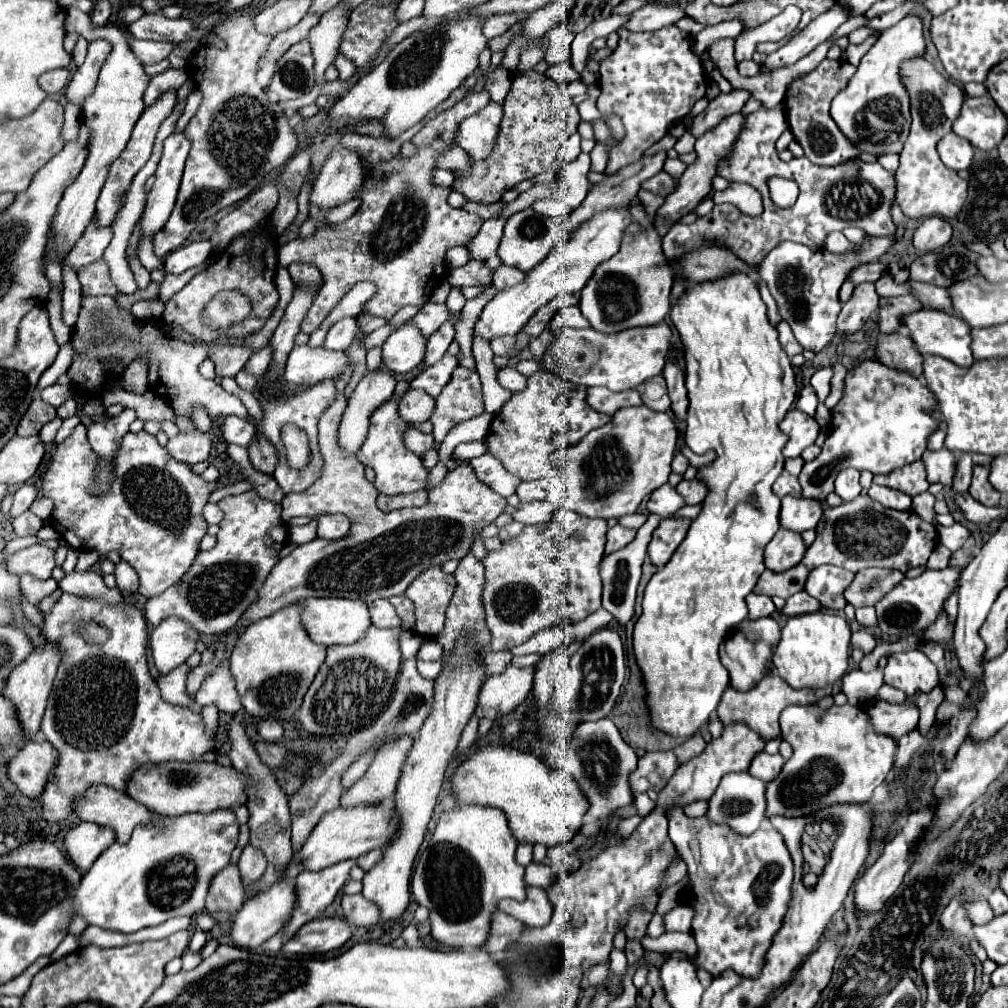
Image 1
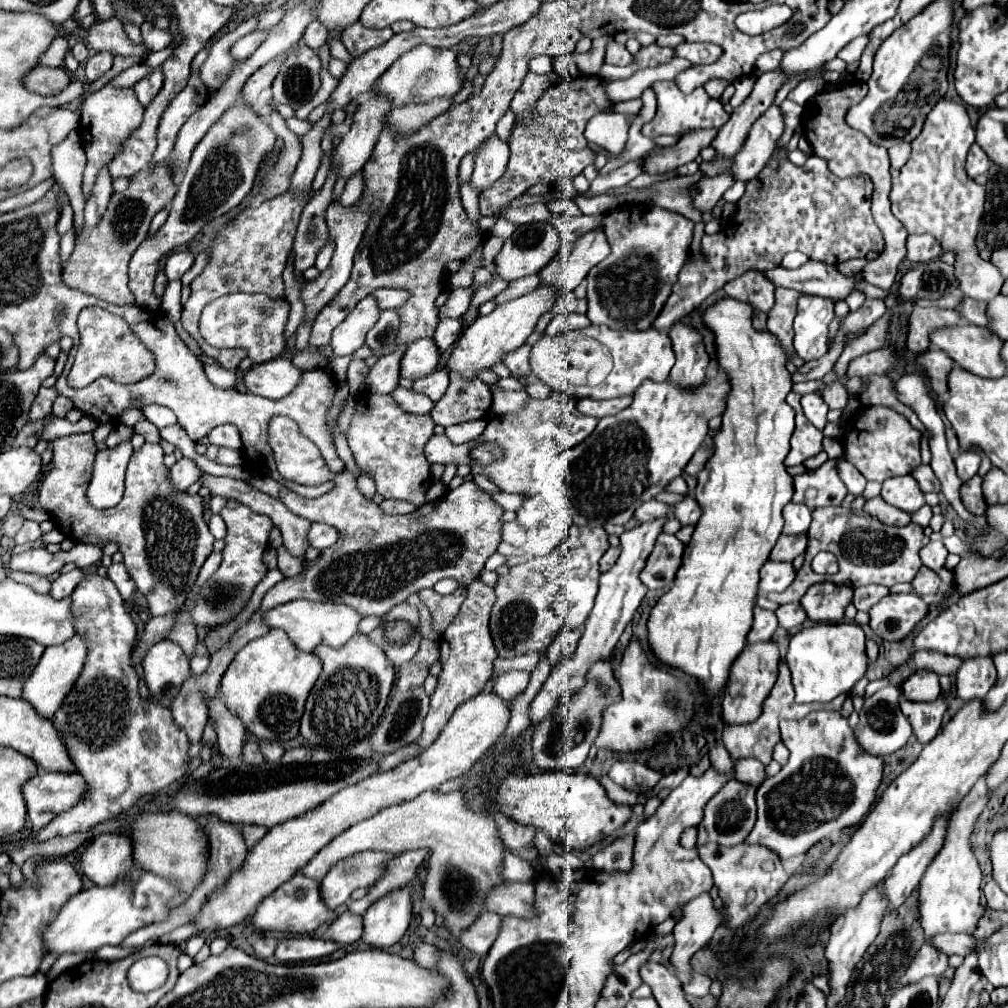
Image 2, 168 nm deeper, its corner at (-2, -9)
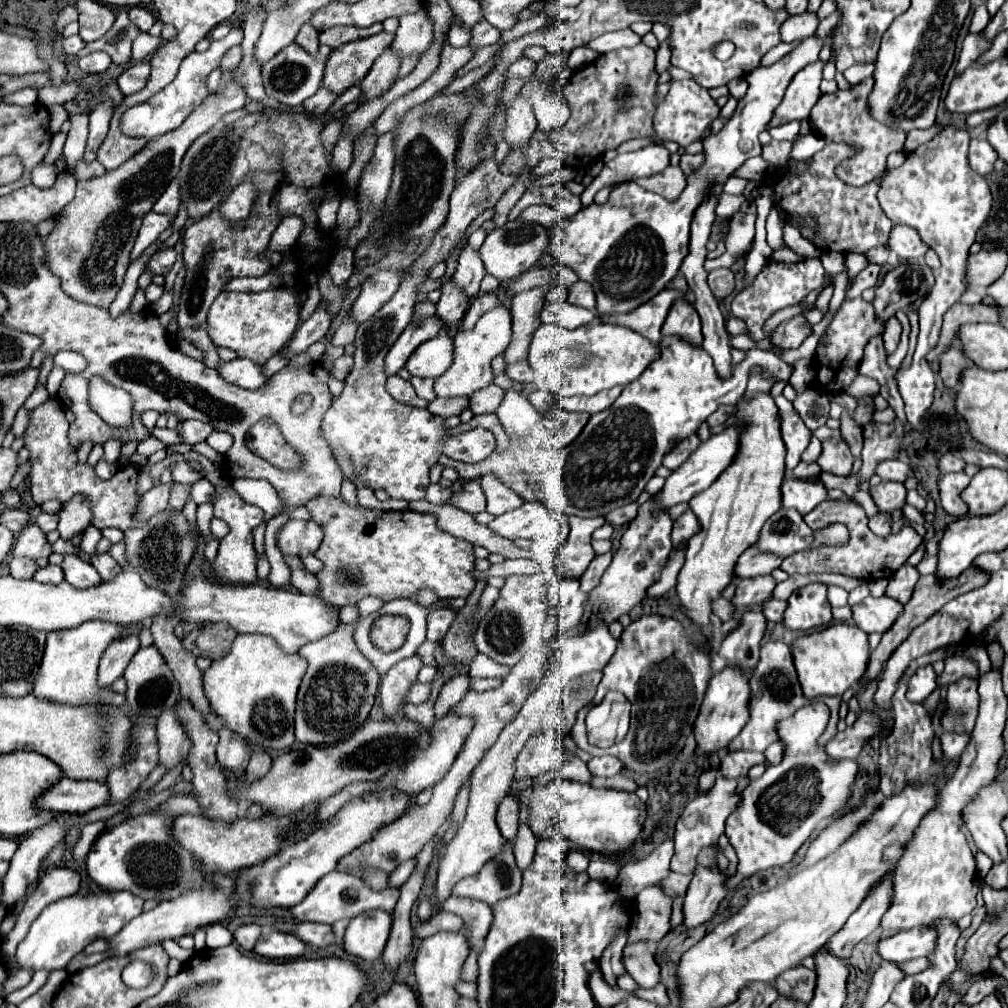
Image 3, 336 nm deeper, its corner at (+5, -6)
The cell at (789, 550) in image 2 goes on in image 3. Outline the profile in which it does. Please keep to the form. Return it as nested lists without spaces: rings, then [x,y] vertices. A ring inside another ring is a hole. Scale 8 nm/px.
[[[748,548],[736,562],[736,576],[750,578],[758,574],[770,574],[774,568],[782,564],[782,556],[770,556],[770,552],[758,552],[756,548]]]

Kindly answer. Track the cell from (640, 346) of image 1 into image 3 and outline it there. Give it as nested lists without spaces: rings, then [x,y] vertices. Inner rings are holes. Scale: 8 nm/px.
[[[542,324],[530,342],[528,364],[536,380],[554,396],[594,396],[614,386],[634,382],[650,362],[658,360],[660,346],[642,334],[618,324],[586,324],[576,330],[564,330],[554,324]]]

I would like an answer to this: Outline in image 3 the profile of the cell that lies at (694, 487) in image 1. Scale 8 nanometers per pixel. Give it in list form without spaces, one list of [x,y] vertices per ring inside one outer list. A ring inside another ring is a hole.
[[[688,508],[676,522],[674,522],[674,530],[672,530],[672,544],[678,546],[680,542],[688,542],[690,536],[694,536],[698,532],[700,524],[694,516],[694,512]]]

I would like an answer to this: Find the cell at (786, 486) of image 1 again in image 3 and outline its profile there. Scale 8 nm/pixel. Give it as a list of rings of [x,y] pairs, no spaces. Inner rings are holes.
[[[780,508],[762,528],[758,548],[764,552],[774,552],[782,558],[808,550],[822,544],[846,544],[848,540],[848,528],[836,526],[836,538],[814,538],[814,530],[810,530],[802,518],[800,512],[794,512],[792,508]]]

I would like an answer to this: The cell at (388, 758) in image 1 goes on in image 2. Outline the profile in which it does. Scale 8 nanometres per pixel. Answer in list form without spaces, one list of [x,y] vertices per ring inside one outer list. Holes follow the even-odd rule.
[[[483,581],[469,585],[467,599],[465,599],[459,615],[447,627],[443,637],[439,639],[439,649],[441,649],[439,661],[443,665],[443,671],[439,675],[439,685],[437,685],[435,693],[431,695],[429,713],[423,723],[423,733],[417,739],[419,751],[429,747],[429,743],[433,743],[433,739],[437,739],[437,735],[441,733],[441,727],[445,727],[445,723],[449,721],[453,711],[467,699],[475,697],[483,689],[483,685],[489,681],[489,667],[493,667],[493,659],[497,657],[497,651],[495,651],[491,635],[489,635],[489,613],[491,613],[493,603],[495,603],[495,591],[491,587],[487,587]]]

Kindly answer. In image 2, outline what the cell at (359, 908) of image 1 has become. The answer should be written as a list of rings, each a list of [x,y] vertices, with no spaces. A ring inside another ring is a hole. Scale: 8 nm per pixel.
[[[345,911],[327,931],[327,939],[335,941],[337,945],[349,945],[361,939],[361,931],[363,931],[363,919],[359,915],[353,915],[349,911]]]

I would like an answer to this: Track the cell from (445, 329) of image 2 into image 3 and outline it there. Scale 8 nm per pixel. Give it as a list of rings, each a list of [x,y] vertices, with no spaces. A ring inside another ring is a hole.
[[[448,280],[442,286],[442,298],[436,304],[436,316],[442,318],[444,330],[458,328],[466,308],[468,308],[468,298],[462,296],[462,292],[452,284],[452,280]]]

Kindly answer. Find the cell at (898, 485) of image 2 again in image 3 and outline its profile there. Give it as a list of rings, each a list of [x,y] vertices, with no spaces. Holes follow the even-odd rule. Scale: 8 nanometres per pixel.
[[[896,480],[880,482],[878,486],[872,486],[870,494],[874,504],[884,512],[902,510],[906,504],[906,488],[902,482],[896,482]]]

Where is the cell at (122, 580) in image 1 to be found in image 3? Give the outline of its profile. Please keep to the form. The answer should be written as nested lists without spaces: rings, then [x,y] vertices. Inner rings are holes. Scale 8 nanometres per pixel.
[[[96,554],[92,558],[92,566],[98,570],[102,580],[114,580],[114,576],[118,576],[122,570],[122,566],[110,554]]]

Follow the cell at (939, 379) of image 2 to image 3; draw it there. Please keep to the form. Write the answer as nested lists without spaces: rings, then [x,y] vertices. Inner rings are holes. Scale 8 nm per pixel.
[[[952,344],[940,358],[940,376],[944,380],[944,386],[954,390],[954,386],[958,384],[960,380],[960,372],[964,370],[964,366],[968,366],[970,362],[964,360],[964,354],[962,354],[962,348],[958,344]]]

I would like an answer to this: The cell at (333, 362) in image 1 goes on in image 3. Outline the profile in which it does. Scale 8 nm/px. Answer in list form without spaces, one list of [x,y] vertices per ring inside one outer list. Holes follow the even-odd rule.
[[[232,360],[232,362],[222,362],[218,368],[220,376],[226,378],[228,382],[244,388],[244,390],[258,390],[266,384],[266,374],[260,364],[254,364],[252,360]]]

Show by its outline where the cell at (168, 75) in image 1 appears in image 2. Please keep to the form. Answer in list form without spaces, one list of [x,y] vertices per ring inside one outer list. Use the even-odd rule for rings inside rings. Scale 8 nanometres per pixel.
[[[157,67],[157,69],[153,69],[147,77],[143,77],[141,81],[137,81],[137,83],[133,85],[133,91],[135,91],[137,99],[139,99],[143,105],[149,105],[149,103],[153,101],[153,95],[157,95],[157,91],[161,89],[161,79],[163,79],[163,75],[161,75],[161,69]]]

